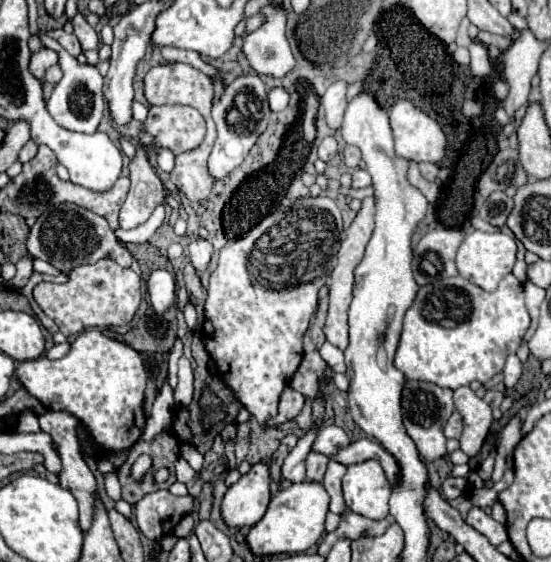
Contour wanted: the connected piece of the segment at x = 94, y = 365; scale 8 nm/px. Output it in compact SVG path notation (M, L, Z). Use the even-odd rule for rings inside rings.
M98 328L80 332L64 358L48 360L40 356L20 362L16 374L24 388L48 410L66 410L80 418L90 428L94 440L110 452L132 446L144 428L142 400L148 380L144 362L134 348L104 336Z

